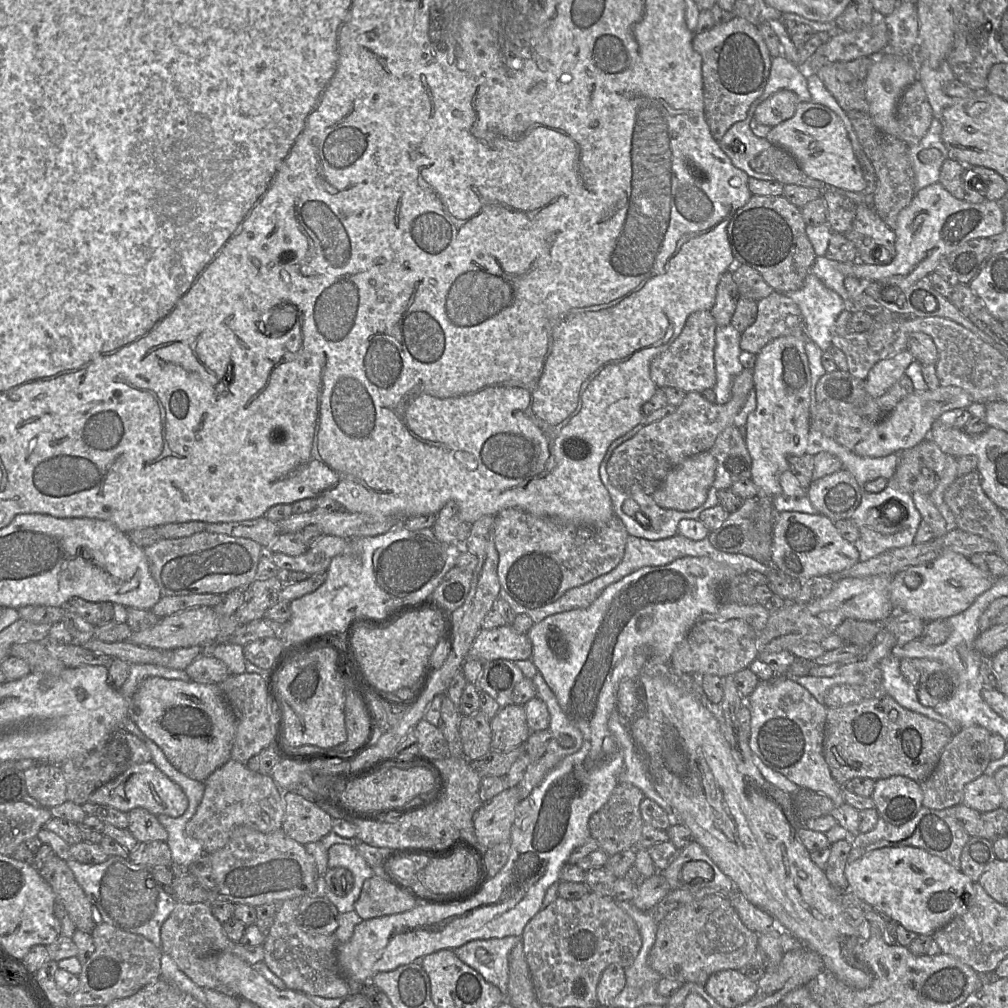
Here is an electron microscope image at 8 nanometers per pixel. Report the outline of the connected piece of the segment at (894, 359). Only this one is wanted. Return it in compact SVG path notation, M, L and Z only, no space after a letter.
M909 350L879 361L864 380L866 392L872 397L882 396L905 374L905 370L913 361L915 358Z

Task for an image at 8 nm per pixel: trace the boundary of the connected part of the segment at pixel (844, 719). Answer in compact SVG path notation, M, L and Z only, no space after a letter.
M882 692L874 698L827 709L823 755L841 786L853 778L876 781L897 775L922 783L936 768L952 737L944 723L908 710Z

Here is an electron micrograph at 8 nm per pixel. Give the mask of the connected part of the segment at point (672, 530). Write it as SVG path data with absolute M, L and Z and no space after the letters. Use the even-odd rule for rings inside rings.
M602 460L599 466L599 476L602 481L602 484L607 489L611 498L614 514L621 518L630 536L636 536L647 540L662 540L673 537L674 535L678 534L678 524L682 519L699 519L700 513L702 511L719 504L719 499L717 495L718 490L716 490L712 486L708 491L707 499L703 503L703 505L692 511L678 511L673 509L662 508L655 503L651 495L647 495L644 493L627 494L615 488L611 484L606 471L607 462L608 460ZM627 499L632 499L639 505L640 511L637 514L637 518L633 518L632 516L624 513L622 506Z

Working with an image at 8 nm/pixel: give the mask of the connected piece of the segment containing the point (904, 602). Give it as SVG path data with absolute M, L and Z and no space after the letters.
M946 551L931 562L906 568L894 575L890 584L890 600L894 613L910 613L925 622L946 620L968 609L996 580L964 555Z

